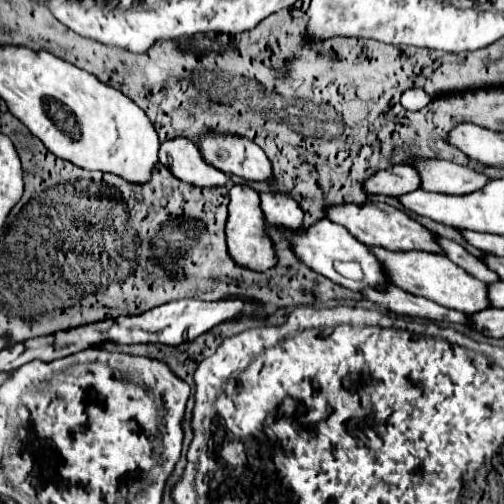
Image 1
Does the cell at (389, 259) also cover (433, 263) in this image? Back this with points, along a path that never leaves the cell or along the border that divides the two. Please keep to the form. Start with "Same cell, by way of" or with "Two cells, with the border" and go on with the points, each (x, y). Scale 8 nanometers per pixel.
Same cell, by way of (422, 274)

